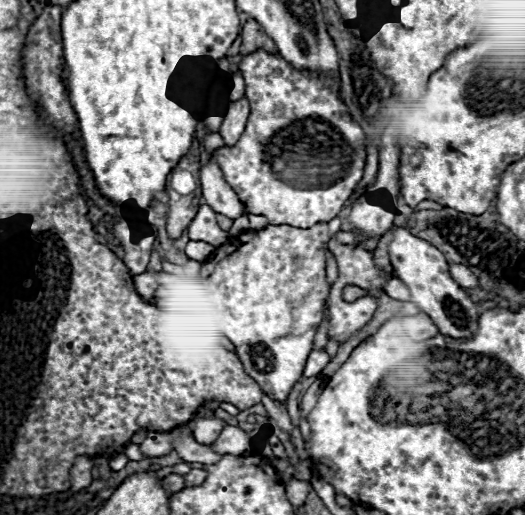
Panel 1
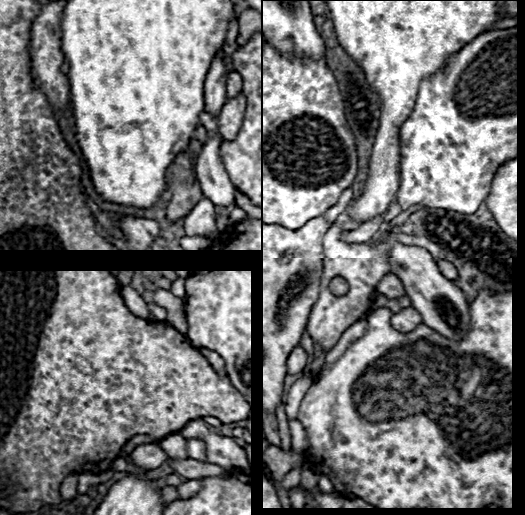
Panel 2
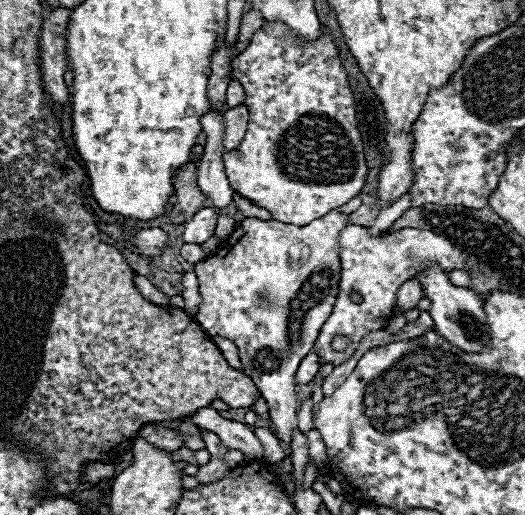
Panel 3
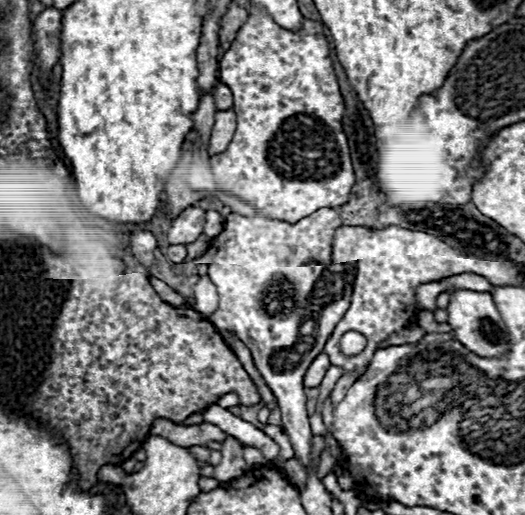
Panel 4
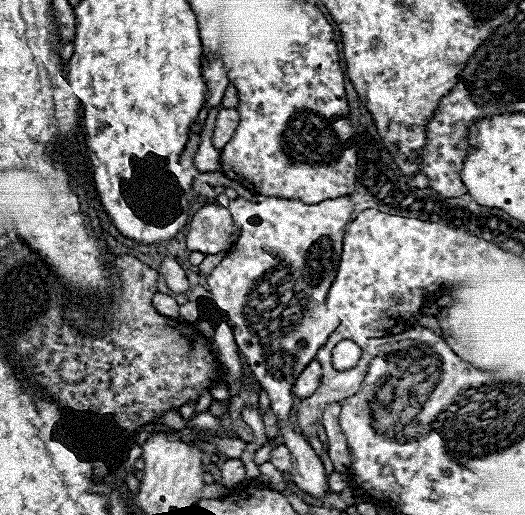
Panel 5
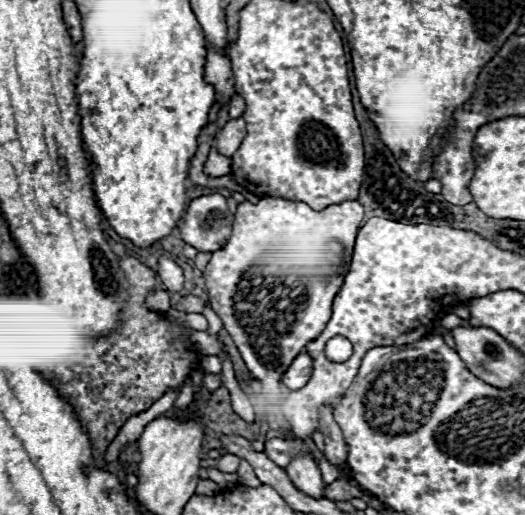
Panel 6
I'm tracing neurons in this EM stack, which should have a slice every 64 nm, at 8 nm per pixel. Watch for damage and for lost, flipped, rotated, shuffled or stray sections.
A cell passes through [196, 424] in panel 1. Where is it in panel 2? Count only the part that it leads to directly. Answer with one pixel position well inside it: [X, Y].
[197, 448]

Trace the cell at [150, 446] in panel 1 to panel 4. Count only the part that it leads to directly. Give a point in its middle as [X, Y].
[182, 436]

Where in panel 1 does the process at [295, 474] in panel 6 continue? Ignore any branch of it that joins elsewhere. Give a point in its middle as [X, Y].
[269, 297]

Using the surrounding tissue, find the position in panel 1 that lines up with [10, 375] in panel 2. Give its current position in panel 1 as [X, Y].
[22, 362]

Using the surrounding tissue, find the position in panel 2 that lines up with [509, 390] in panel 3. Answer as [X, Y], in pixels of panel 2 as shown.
[496, 383]

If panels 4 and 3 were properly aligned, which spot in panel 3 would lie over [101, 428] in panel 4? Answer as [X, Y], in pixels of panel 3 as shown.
[88, 428]

